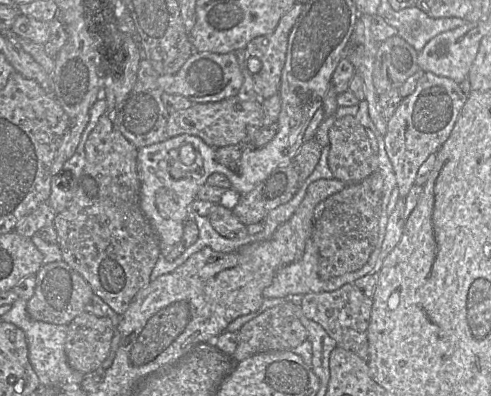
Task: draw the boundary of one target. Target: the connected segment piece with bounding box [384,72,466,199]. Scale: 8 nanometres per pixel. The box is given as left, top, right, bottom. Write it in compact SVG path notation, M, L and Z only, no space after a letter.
M424 72L415 90L402 98L392 117L387 120L384 135L386 153L391 161L399 196L404 198L415 184L417 171L432 153L437 153L449 137L460 110L466 101L460 84L450 78Z

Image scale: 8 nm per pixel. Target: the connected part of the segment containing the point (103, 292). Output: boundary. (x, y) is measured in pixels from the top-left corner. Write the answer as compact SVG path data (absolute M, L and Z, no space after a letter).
M124 34L124 48L126 61L120 74L103 75L102 97L106 100L106 110L86 141L86 164L78 188L67 208L56 214L53 221L62 260L78 272L89 283L93 292L119 315L125 313L136 294L149 284L150 275L161 254L158 235L140 207L138 148L118 128L118 112L135 85L143 58L138 42L128 34Z

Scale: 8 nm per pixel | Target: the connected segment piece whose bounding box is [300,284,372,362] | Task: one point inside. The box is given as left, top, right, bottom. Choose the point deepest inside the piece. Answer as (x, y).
(345, 314)

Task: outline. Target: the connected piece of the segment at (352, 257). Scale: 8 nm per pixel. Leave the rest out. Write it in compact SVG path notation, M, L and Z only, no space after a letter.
M366 181L347 184L340 192L319 203L314 210L312 240L319 250L318 274L322 280L329 280L344 274L360 270L374 251L379 234L381 197L375 194Z

